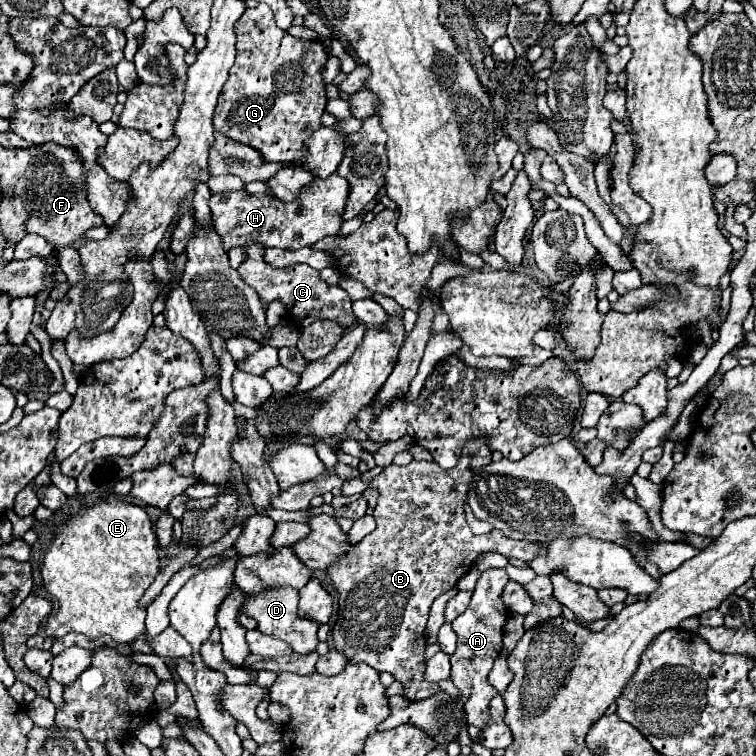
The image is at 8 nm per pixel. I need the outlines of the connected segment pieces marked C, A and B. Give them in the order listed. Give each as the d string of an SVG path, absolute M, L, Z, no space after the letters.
M259 244L247 246L247 260L239 266L239 276L241 280L245 280L249 286L253 286L253 290L261 296L261 304L271 304L273 300L279 300L285 306L290 320L293 325L299 328L309 326L317 320L333 320L337 324L341 324L343 328L349 328L355 324L355 314L351 310L351 298L349 294L339 288L339 286L331 286L325 280L321 280L319 272L313 270L311 266L305 264L295 264L283 270L271 268L265 260L263 260L263 250Z
M491 568L481 574L475 586L475 594L471 598L469 608L453 620L453 630L457 634L457 650L451 656L451 680L459 688L461 702L467 714L467 724L473 724L477 728L483 728L489 718L489 702L497 694L497 690L487 682L487 674L493 668L495 658L499 656L503 648L503 624L509 616L501 592L505 584L509 582L509 576L503 568Z
M481 436L465 444L465 448L461 450L461 462L451 470L443 470L435 462L413 460L407 466L395 466L395 464L387 466L369 484L365 484L359 478L343 480L343 486L341 486L343 496L363 492L365 488L377 488L379 498L373 512L377 520L377 528L371 534L367 534L359 544L355 544L355 548L349 550L349 556L345 556L345 560L337 560L337 564L331 564L327 570L327 578L339 594L337 620L335 620L335 626L331 628L333 644L337 652L341 652L351 664L365 662L377 672L393 674L395 680L401 682L405 688L403 692L405 700L419 702L429 696L435 696L441 690L439 684L423 682L425 648L427 648L425 624L427 624L427 614L433 600L439 594L451 590L457 584L457 580L471 570L473 562L487 550L499 552L505 558L519 558L523 562L533 560L537 554L545 552L545 544L507 540L501 532L495 532L495 530L487 536L475 536L471 528L467 526L463 504L467 502L469 482L473 480L475 470L483 468L489 462L491 462L489 436Z

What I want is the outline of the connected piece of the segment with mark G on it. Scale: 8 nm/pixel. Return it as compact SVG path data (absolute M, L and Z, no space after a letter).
M257 4L243 12L235 28L237 58L229 70L213 126L231 140L243 142L269 162L301 162L303 142L321 128L321 114L327 104L321 66L327 62L319 40L299 40L275 26L267 4Z

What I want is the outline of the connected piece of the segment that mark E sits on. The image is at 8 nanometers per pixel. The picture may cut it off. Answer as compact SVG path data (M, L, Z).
M101 500L89 508L83 508L65 518L61 528L55 532L51 544L43 554L41 580L45 590L55 600L55 608L47 618L45 634L49 638L61 638L69 632L81 632L95 640L109 636L119 644L145 634L145 608L139 608L139 598L145 594L149 584L155 580L161 568L157 536L147 512L141 506L127 504L123 500Z

